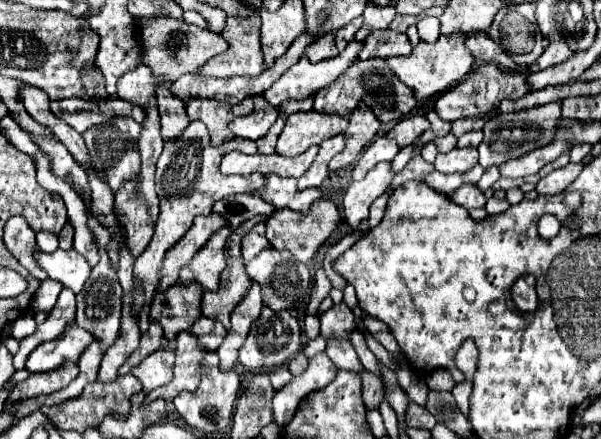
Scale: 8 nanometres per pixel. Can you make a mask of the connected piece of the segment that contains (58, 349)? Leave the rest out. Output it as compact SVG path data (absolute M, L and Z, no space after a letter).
M73 323L65 329L63 335L59 335L59 339L41 343L29 355L25 367L31 373L47 373L47 371L55 371L55 367L61 367L63 363L67 363L67 359L77 363L79 355L83 355L83 351L87 349L87 343L91 343L91 335L87 335L87 331L83 331L81 327L77 327Z

